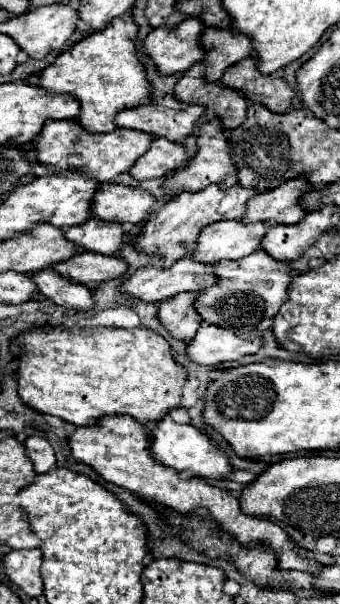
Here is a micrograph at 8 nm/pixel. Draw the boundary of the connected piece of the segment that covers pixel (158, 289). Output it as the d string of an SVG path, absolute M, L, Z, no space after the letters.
M184 257L184 259L178 259L176 263L172 263L170 267L154 267L154 265L140 267L122 285L118 285L118 291L126 293L126 295L132 295L136 299L142 299L146 303L160 303L160 301L170 299L170 297L174 297L178 293L184 293L184 291L200 293L206 287L210 287L212 283L216 283L216 277L206 271L204 263L198 263L198 261L190 259L190 257Z

